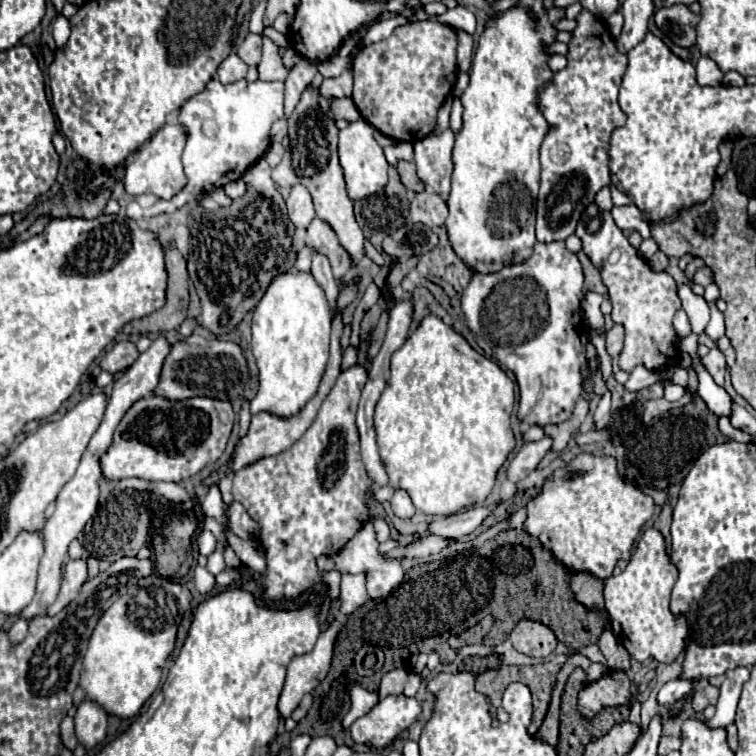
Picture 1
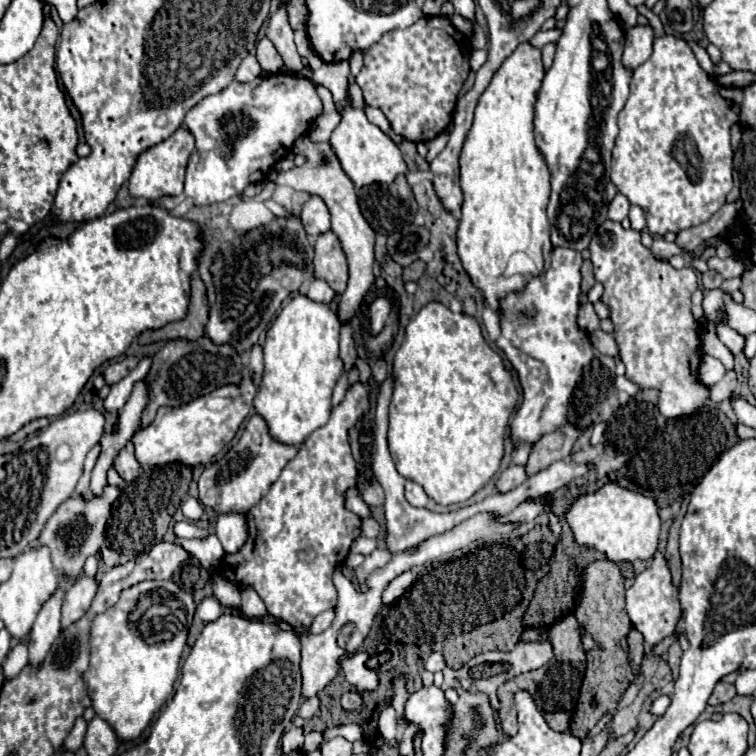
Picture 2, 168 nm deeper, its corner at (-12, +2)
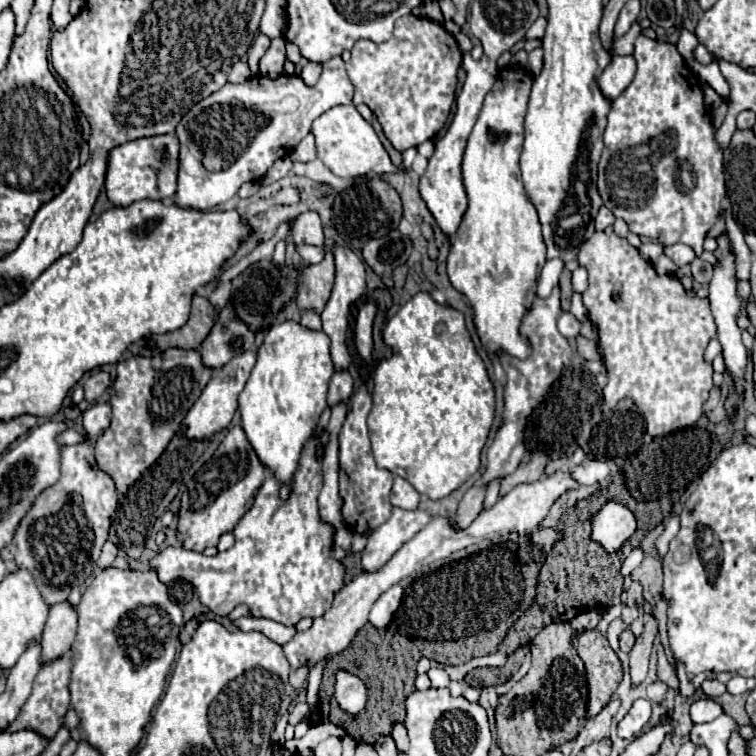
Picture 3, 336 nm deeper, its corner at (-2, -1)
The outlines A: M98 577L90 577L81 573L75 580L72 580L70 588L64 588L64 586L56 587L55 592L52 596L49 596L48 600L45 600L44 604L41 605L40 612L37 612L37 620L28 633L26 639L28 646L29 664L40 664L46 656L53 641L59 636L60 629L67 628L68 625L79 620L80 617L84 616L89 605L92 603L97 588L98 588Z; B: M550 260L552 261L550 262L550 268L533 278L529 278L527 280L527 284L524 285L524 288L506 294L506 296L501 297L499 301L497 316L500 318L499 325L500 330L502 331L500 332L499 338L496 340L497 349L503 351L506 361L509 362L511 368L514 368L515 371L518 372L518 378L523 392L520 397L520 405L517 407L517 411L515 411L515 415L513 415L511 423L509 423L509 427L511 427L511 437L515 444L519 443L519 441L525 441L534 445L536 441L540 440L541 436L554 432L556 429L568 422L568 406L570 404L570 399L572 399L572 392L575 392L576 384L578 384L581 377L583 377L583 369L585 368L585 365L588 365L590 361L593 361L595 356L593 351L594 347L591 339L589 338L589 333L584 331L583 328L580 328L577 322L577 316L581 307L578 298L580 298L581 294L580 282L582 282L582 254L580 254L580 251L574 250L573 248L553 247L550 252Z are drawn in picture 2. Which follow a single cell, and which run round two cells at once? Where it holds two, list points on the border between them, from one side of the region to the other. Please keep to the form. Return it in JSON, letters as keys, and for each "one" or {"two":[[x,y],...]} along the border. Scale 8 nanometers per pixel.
{"A":{"two":[[65,588],[60,611],[61,628]]},"B":"one"}

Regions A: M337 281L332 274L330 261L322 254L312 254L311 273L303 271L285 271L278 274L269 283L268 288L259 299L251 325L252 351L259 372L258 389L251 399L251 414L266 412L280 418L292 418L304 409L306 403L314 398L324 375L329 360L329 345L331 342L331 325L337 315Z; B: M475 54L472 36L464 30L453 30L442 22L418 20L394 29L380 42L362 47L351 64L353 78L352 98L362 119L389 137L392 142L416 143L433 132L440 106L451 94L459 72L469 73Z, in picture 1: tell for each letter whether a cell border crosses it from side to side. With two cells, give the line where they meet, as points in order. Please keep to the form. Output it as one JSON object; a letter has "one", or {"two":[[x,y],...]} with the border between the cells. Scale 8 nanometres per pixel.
{"A":{"two":[[311,273],[323,292],[330,313],[333,316]]},"B":{"two":[[457,30],[455,32],[457,36],[456,67],[459,71]]}}

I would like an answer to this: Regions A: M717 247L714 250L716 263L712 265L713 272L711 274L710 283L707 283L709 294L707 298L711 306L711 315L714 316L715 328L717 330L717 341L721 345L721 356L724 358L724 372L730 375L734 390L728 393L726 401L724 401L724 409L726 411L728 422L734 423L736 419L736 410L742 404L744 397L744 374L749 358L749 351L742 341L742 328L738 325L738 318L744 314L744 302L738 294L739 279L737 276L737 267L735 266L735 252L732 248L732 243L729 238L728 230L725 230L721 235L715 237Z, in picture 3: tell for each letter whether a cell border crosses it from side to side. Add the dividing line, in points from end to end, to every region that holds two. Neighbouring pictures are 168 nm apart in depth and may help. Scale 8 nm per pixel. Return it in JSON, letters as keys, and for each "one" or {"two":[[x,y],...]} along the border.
{"A":"one"}

